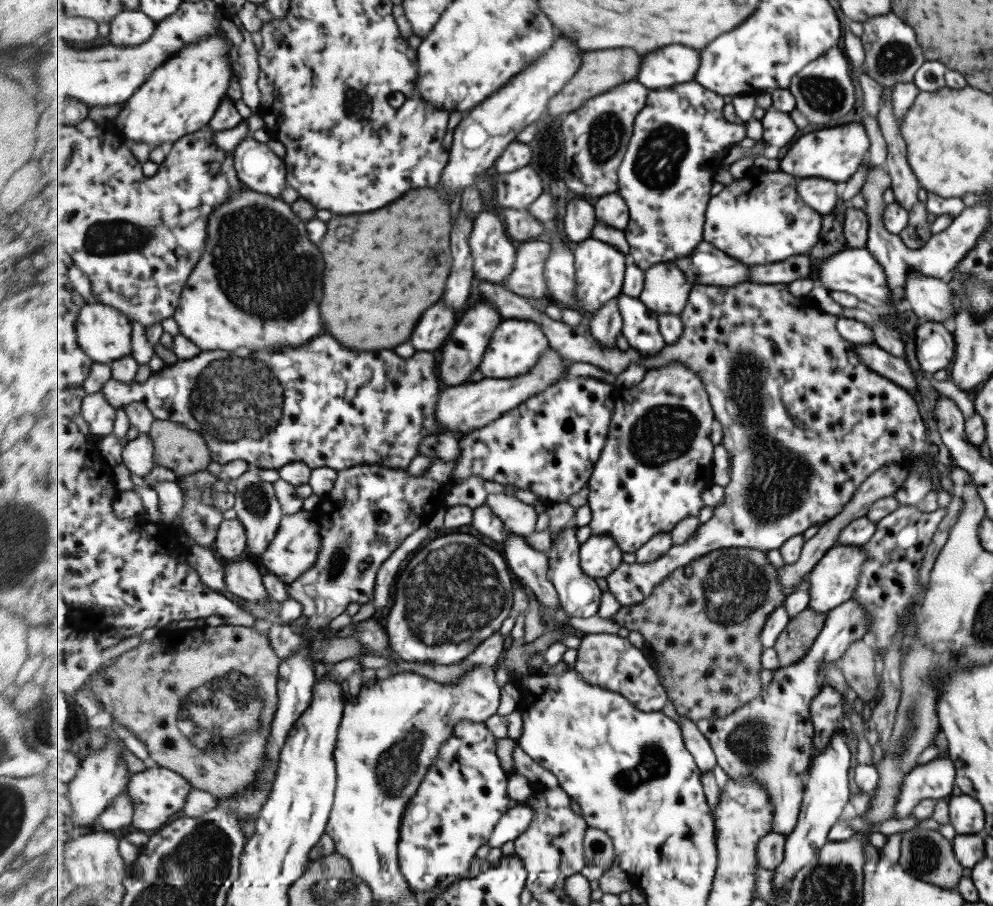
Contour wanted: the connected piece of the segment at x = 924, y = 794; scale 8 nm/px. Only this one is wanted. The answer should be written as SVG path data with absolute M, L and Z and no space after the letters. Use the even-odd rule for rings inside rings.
M948 758L931 759L913 767L899 785L894 818L913 817L912 806L920 800L950 797L954 784L954 766Z

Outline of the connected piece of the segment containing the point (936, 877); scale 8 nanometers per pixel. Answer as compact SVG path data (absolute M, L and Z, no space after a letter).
M909 829L903 831L899 840L898 863L913 879L934 884L942 889L954 890L957 881L962 877L963 867L955 860L950 840L937 830Z

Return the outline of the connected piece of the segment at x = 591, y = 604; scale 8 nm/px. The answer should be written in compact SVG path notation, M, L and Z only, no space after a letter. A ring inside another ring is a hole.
M575 523L565 527L565 531L562 531L561 536L547 553L550 558L550 576L552 583L558 590L560 602L570 616L573 618L591 618L591 616L598 614L603 592L599 590L599 584L595 582L595 579L583 570L580 559L582 544L579 542L577 533L578 527Z

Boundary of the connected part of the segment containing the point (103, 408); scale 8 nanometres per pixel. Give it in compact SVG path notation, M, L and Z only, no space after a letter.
M90 389L82 404L80 420L83 420L83 425L92 438L101 438L114 432L117 413L117 408L101 390Z

